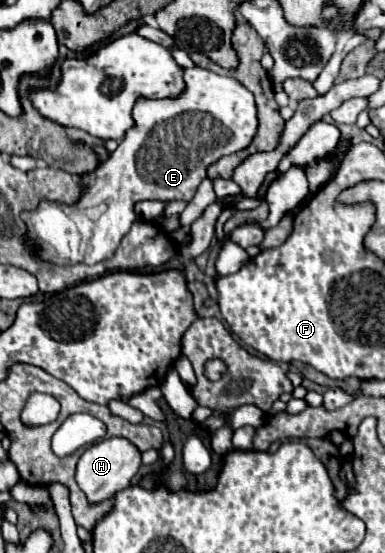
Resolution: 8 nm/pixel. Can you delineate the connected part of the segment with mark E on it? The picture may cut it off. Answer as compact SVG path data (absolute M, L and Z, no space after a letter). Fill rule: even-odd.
M186 68L184 70L186 90L172 102L172 98L166 100L152 100L148 102L142 98L136 104L134 118L136 126L128 130L128 134L122 138L116 152L110 154L106 162L102 162L96 172L84 176L86 188L84 198L76 206L60 206L56 202L42 202L38 208L24 212L22 218L28 226L28 244L34 244L40 248L40 258L56 262L56 264L98 264L114 256L122 236L130 230L132 222L136 220L134 204L142 200L192 200L196 194L196 188L206 178L208 166L218 162L224 156L236 154L240 150L246 150L256 132L258 132L258 110L254 94L244 88L240 82L236 82L230 76L218 76L204 68Z

